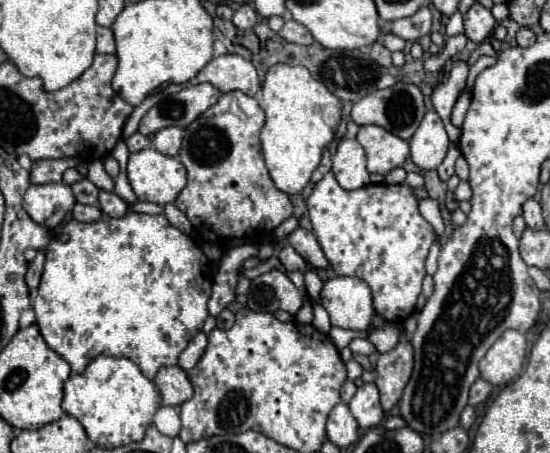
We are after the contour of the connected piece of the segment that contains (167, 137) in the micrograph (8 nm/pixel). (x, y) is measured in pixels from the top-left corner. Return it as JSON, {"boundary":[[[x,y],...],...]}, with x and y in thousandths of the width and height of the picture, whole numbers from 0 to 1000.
{"boundary":[[[320,278],[295,283],[276,300],[276,327],[305,344],[320,344],[327,331],[327,318],[331,318],[331,287]]]}

